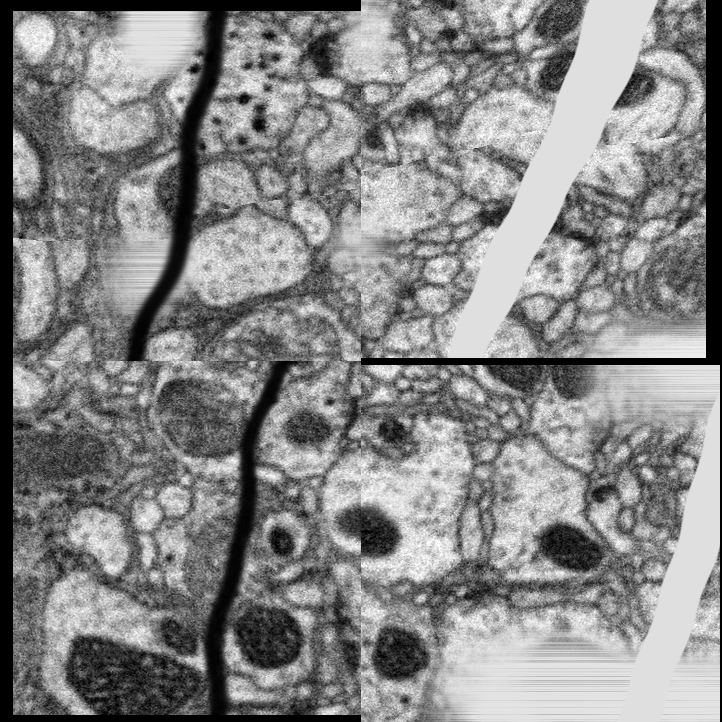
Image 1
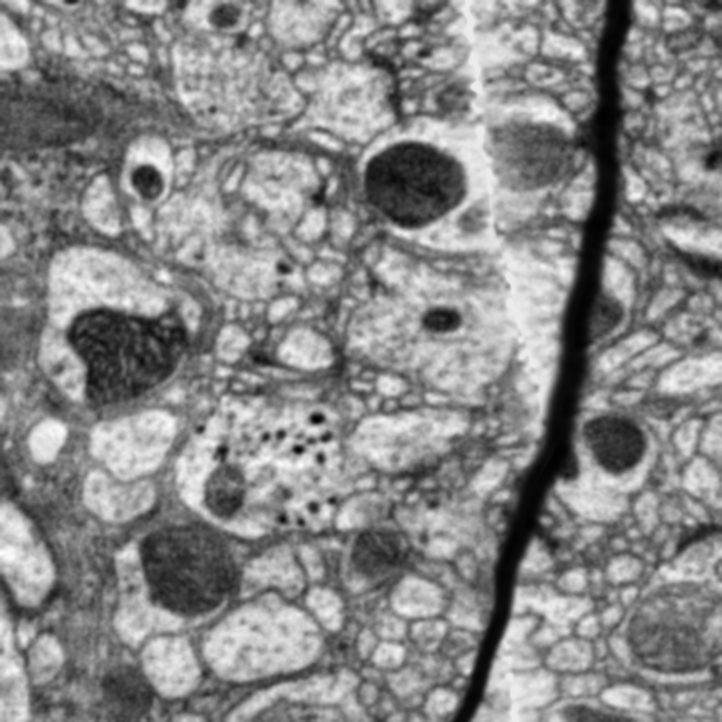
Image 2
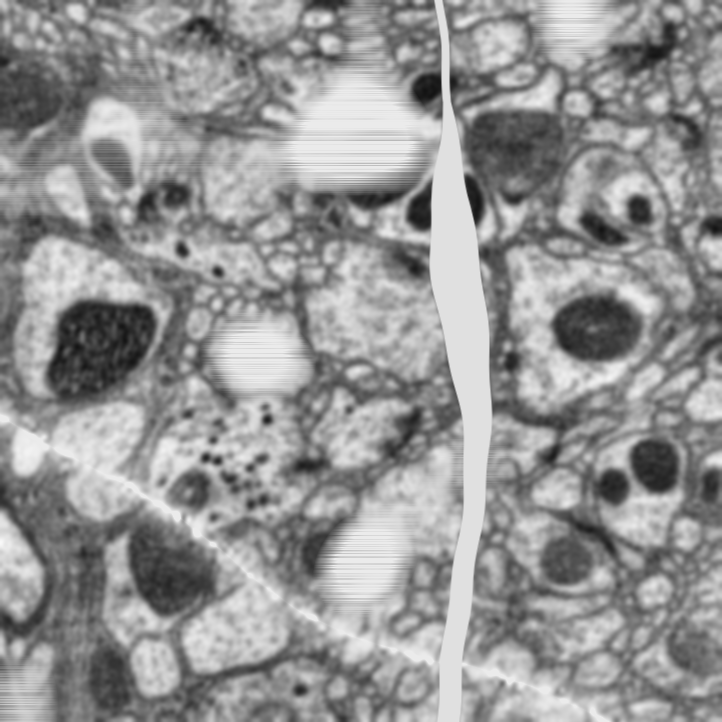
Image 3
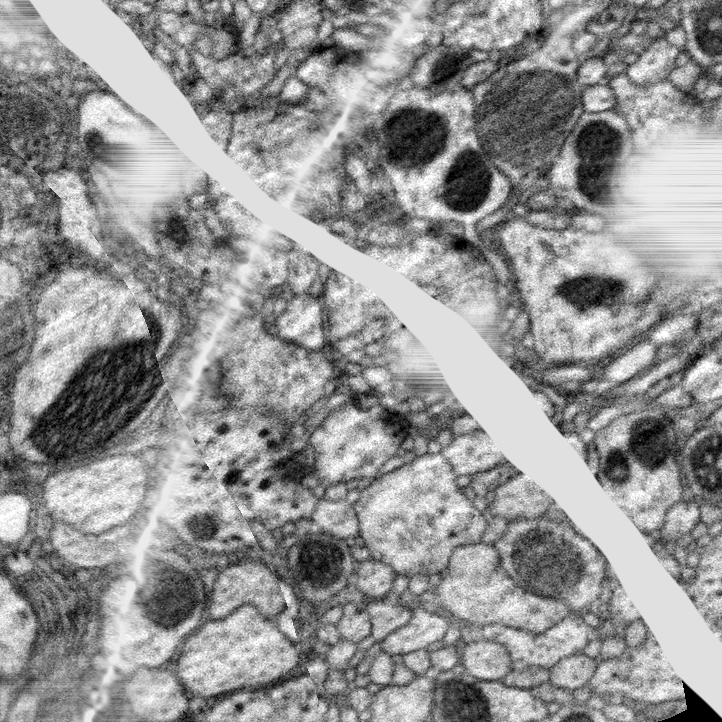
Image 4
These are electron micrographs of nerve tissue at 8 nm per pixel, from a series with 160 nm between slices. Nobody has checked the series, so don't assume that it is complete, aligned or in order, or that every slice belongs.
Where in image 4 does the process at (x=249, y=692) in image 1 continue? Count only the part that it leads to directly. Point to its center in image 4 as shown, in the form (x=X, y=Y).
(x=300, y=321)

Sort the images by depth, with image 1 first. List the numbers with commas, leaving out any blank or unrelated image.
1, 2, 3, 4

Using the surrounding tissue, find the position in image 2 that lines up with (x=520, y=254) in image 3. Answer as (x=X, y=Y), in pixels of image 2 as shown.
(x=529, y=252)

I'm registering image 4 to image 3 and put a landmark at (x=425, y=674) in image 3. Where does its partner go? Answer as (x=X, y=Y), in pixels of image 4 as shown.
(x=414, y=665)

